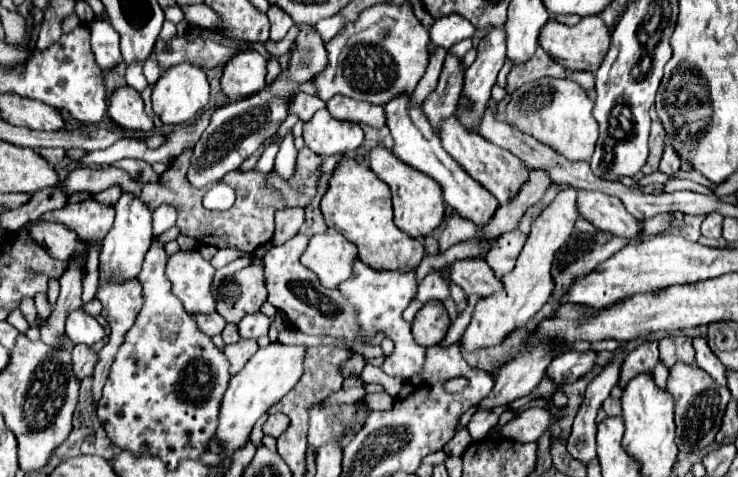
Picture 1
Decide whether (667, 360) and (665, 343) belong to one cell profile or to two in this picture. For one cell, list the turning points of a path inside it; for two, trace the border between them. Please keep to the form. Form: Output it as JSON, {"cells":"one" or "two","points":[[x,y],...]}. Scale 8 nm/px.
{"cells":"one","points":[[667,352]]}

